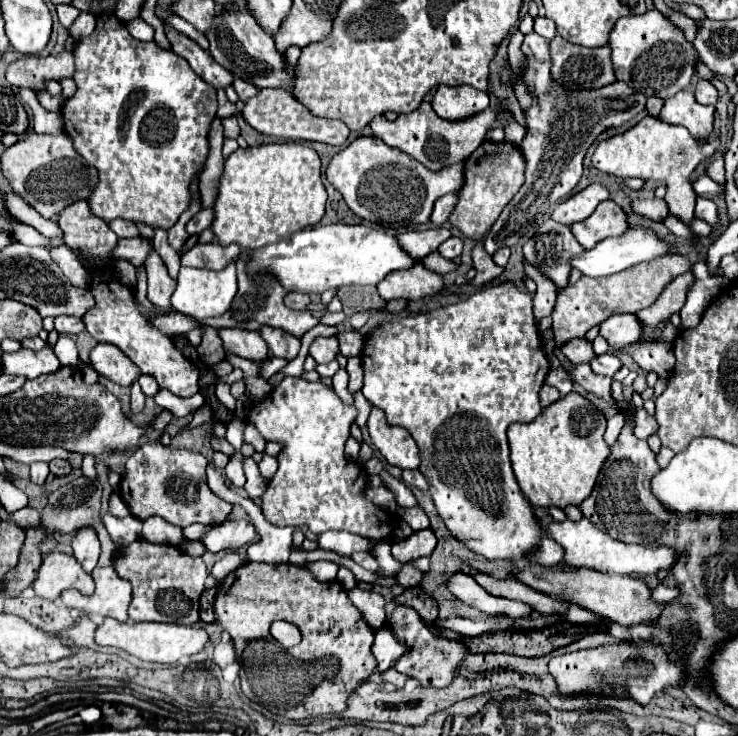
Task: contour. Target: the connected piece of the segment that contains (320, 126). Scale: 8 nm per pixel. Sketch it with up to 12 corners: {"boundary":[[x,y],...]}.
{"boundary":[[284,88],[260,90],[242,118],[260,134],[342,146],[340,120],[314,116]]}

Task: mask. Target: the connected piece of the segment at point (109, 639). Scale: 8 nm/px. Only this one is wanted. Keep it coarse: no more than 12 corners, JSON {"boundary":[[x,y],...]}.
{"boundary":[[118,622],[96,630],[100,646],[160,664],[206,650],[200,626]]}

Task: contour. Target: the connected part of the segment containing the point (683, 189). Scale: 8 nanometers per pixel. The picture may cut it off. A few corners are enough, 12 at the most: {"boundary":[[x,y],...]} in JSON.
{"boundary":[[654,116],[602,140],[592,164],[666,184],[670,214],[694,218],[690,174],[702,148]]}

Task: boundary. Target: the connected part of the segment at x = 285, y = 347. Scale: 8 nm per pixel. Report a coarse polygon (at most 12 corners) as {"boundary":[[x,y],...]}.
{"boundary":[[260,328],[272,356],[292,360],[300,338],[278,328]]}

